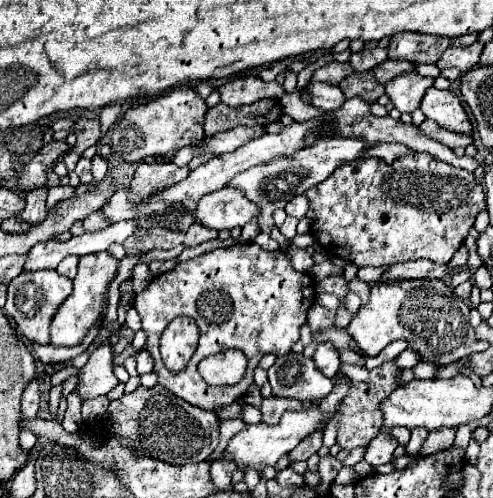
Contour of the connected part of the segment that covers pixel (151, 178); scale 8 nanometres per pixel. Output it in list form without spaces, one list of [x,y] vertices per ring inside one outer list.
[[[166,162],[166,164],[138,164],[134,178],[132,178],[132,200],[144,200],[148,198],[152,192],[158,192],[162,188],[168,188],[172,184],[178,184],[180,180],[184,180],[190,174],[190,166],[176,166],[174,162]]]

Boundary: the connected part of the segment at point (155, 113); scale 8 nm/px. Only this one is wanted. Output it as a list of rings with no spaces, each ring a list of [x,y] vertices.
[[[180,86],[154,102],[130,108],[112,132],[112,150],[126,162],[142,162],[146,156],[162,156],[184,146],[200,144],[204,138],[204,116],[208,108],[198,92],[190,86]]]

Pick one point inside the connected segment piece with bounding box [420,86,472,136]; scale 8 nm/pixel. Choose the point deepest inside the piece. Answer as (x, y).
(442, 106)

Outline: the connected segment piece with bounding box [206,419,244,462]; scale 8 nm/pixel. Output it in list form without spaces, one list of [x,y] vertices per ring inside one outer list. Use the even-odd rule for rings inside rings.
[[[240,419],[224,420],[220,423],[220,442],[218,448],[208,456],[207,462],[216,460],[227,446],[227,442],[232,436],[244,428],[244,422]]]

